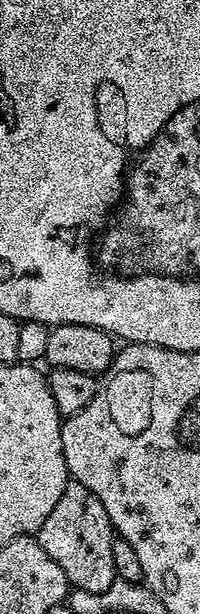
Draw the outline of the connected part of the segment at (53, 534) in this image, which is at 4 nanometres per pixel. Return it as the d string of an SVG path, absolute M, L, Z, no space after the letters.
M67 480L60 503L52 507L52 515L48 515L38 528L36 540L44 547L48 559L64 571L67 582L74 589L103 593L112 587L118 576L116 563L112 563L112 543L116 540L114 524L108 519L108 511L104 511L104 503L76 480Z

